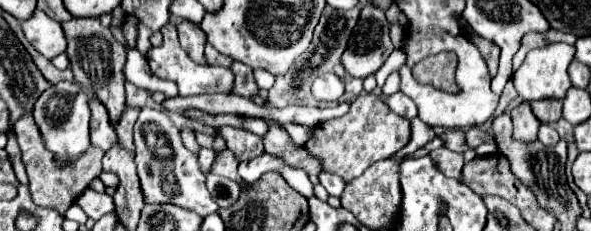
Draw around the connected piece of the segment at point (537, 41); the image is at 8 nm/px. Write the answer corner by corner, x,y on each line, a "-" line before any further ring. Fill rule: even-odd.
549,29
545,33
527,33
523,39
521,39
521,49
515,53
513,57
513,71
523,63
525,55
531,51
531,49
537,49
537,47
545,47
547,43
553,43
553,41
567,41
567,43
575,43
575,37
573,35
565,35
565,33
559,33
555,29

